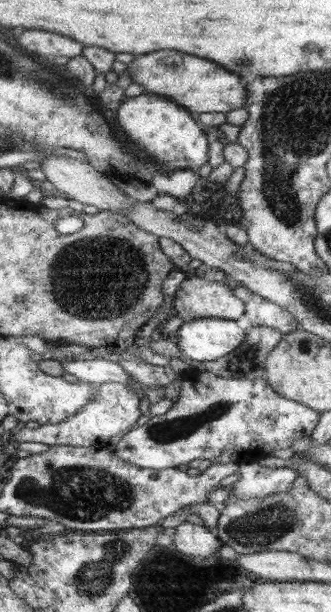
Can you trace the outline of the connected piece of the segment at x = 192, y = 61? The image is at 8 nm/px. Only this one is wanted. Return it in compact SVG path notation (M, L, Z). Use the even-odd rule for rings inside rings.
M157 51L137 57L128 63L126 71L131 81L143 85L146 93L164 95L193 113L229 113L233 109L246 107L248 91L242 76L229 73L225 67L179 51Z

